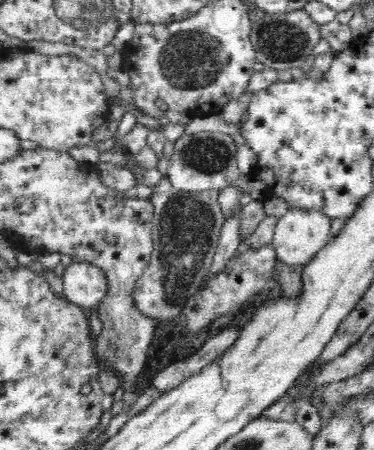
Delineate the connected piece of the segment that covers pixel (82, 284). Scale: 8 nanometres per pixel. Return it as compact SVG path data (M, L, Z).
M72 263L65 268L63 294L81 308L93 308L108 295L108 278L96 265Z

